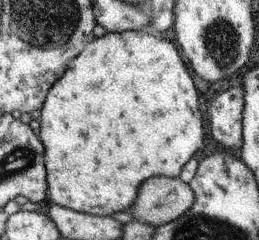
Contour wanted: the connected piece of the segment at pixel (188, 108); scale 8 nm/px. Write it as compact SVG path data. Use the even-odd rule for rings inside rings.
M127 30L126 32L107 32L105 35L95 38L86 45L81 53L69 67L66 73L59 79L59 85L51 90L51 97L47 98L47 105L43 104L41 110L40 133L43 145L46 148L45 162L46 172L49 178L50 197L54 204L96 216L112 216L119 211L128 211L137 200L141 185L152 177L167 176L179 178L183 166L203 147L205 143L205 131L203 131L203 119L201 119L201 107L199 107L199 93L193 85L193 79L175 49L175 45L167 39L159 39L155 33L147 33L143 30Z

